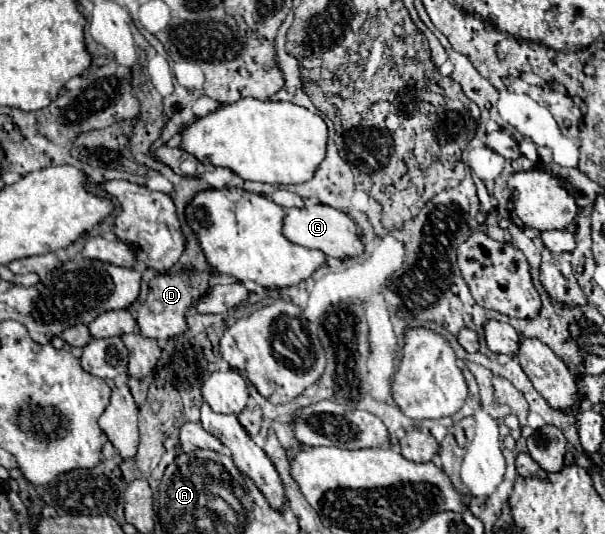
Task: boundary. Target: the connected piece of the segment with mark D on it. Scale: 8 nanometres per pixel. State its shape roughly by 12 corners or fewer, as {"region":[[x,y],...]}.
{"region":[[207,272],[161,274],[137,308],[139,334],[167,340],[209,290]]}

